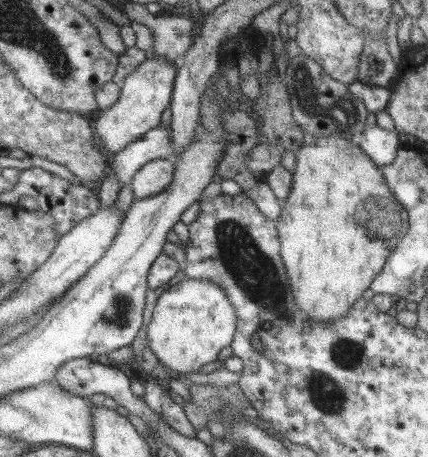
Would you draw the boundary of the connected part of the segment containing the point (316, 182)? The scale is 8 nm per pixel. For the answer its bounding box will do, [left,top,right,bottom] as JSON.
[274,132,408,323]

